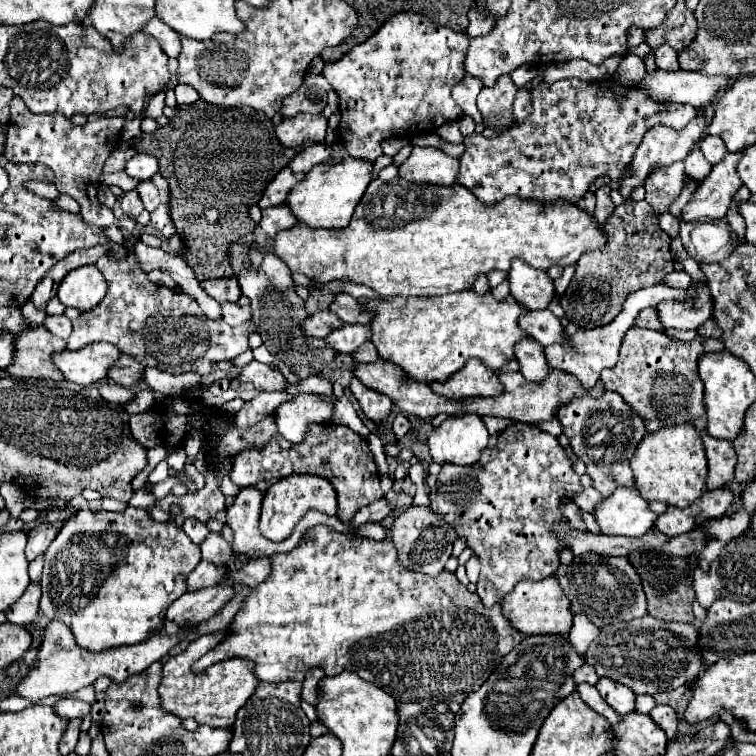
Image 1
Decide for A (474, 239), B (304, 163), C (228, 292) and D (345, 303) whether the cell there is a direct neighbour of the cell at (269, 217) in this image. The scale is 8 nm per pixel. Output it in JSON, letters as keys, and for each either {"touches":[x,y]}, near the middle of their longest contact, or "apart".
{"A":{"touches":[286,229]},"B":"apart","C":"apart","D":"apart"}

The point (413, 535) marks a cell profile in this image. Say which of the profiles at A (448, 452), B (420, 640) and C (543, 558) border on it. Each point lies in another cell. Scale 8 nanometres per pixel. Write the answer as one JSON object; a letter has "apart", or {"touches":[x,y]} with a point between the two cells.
{"A":"apart","B":{"touches":[409,569]},"C":{"touches":[444,520]}}

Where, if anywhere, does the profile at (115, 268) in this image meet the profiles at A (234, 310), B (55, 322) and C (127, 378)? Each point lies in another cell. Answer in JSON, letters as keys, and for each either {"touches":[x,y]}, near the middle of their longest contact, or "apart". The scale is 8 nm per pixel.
{"A":{"touches":[232,325]},"B":{"touches":[71,330]},"C":{"touches":[135,359]}}

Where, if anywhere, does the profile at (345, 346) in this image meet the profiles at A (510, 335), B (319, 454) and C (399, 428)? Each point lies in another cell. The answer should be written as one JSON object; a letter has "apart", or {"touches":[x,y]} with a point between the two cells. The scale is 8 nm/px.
{"A":{"touches":[370,331]},"B":"apart","C":"apart"}

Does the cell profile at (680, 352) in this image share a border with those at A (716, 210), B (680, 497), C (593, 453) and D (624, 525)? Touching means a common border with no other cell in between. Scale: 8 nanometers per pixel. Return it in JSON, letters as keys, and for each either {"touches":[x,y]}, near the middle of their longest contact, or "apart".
{"A":"apart","B":{"touches":[674,425]},"C":{"touches":[629,405]},"D":"apart"}

